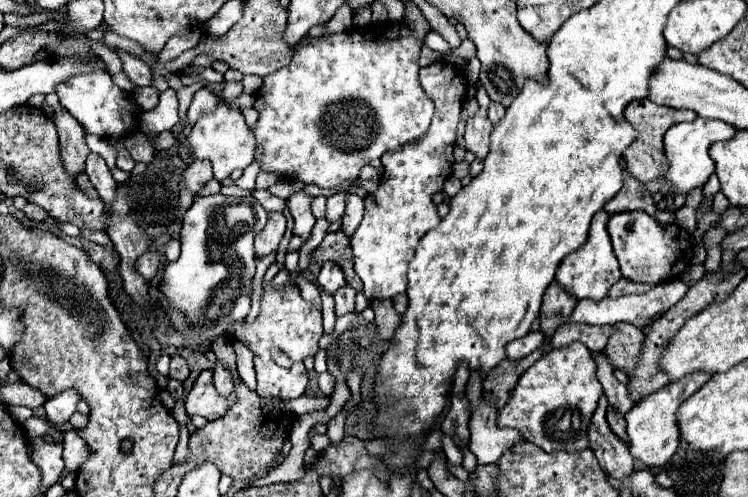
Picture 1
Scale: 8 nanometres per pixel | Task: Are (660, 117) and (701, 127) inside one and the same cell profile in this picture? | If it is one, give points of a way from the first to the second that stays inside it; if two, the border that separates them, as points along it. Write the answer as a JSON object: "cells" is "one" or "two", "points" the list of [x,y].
{"cells":"two","points":[[662,177],[667,168],[667,158],[663,147],[664,134],[674,124],[692,121],[697,117]]}

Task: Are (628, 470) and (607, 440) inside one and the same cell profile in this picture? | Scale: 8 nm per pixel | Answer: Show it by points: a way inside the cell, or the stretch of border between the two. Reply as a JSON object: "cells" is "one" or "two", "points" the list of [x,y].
{"cells":"one","points":[[626,466],[614,442]]}

